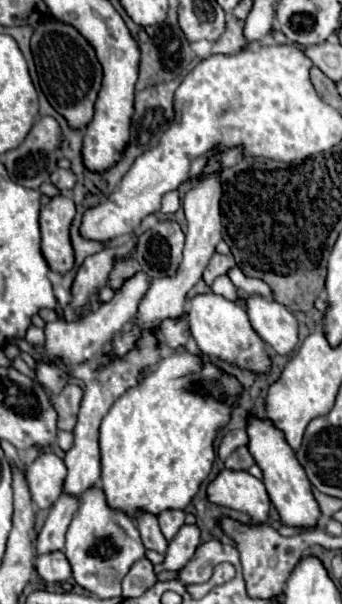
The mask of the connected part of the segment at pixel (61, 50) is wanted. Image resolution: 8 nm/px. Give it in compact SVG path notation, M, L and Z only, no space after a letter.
M54 18L44 20L32 34L32 54L40 78L40 88L50 106L66 118L70 128L86 128L94 116L94 100L102 82L102 68L88 40L68 24Z

